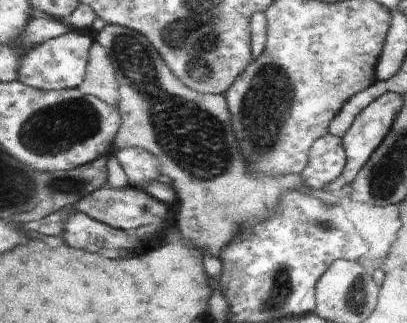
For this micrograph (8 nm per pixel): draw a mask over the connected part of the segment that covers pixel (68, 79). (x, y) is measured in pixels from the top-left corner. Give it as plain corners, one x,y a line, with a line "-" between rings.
70,30
66,34
58,35
48,42
34,46
32,50
24,54
18,81
32,88
48,91
77,88
84,80
89,48
92,43
89,36

